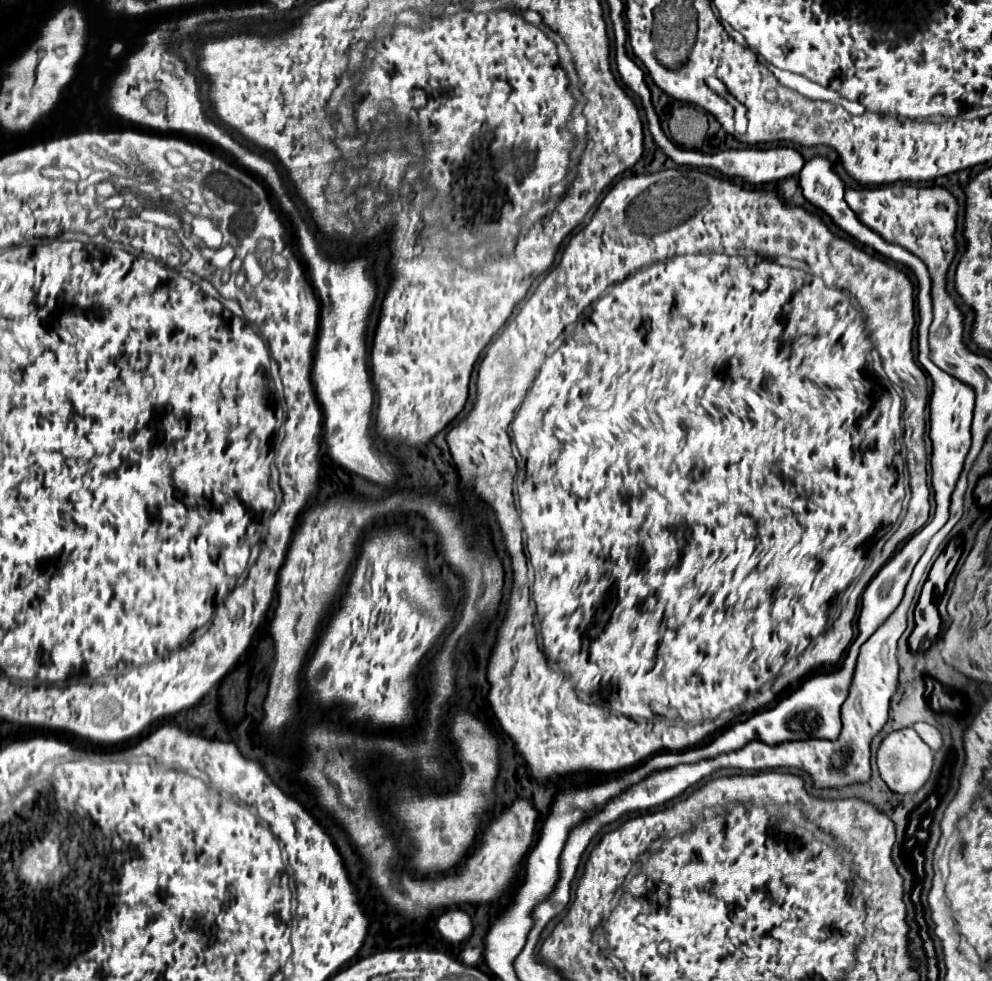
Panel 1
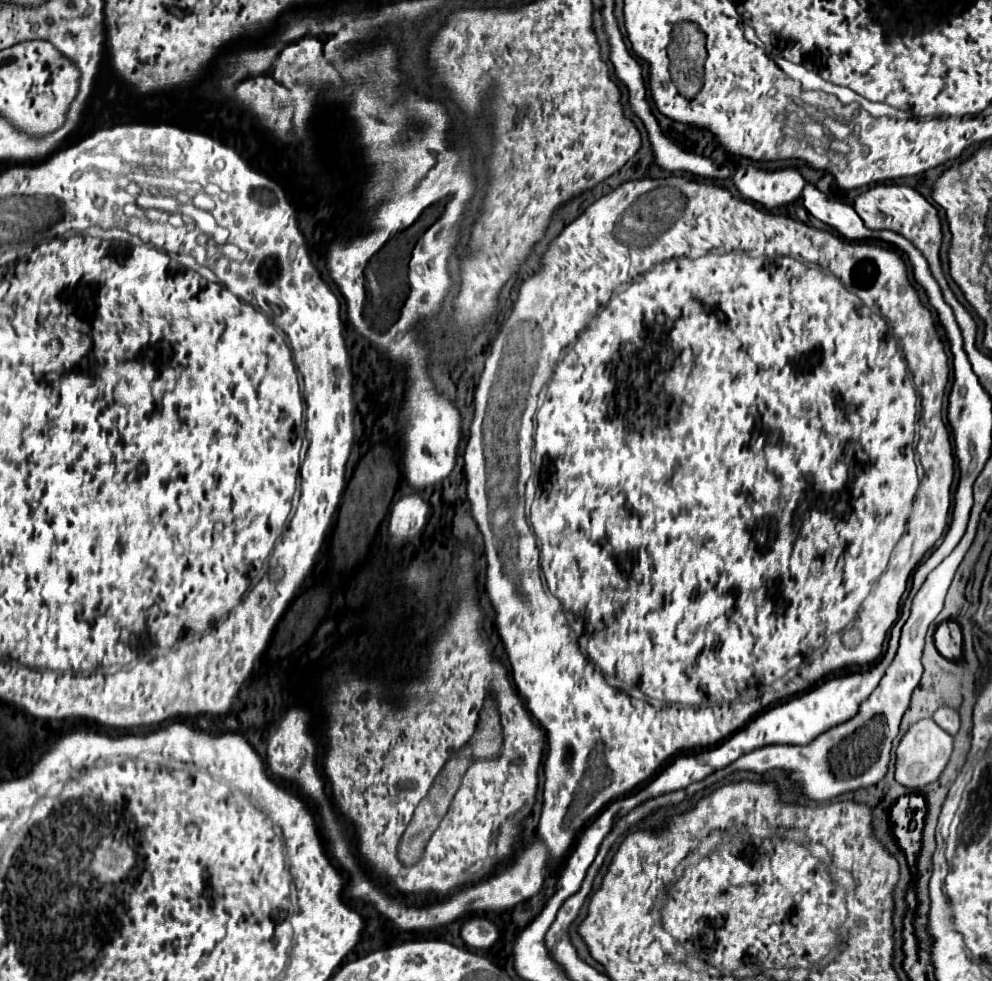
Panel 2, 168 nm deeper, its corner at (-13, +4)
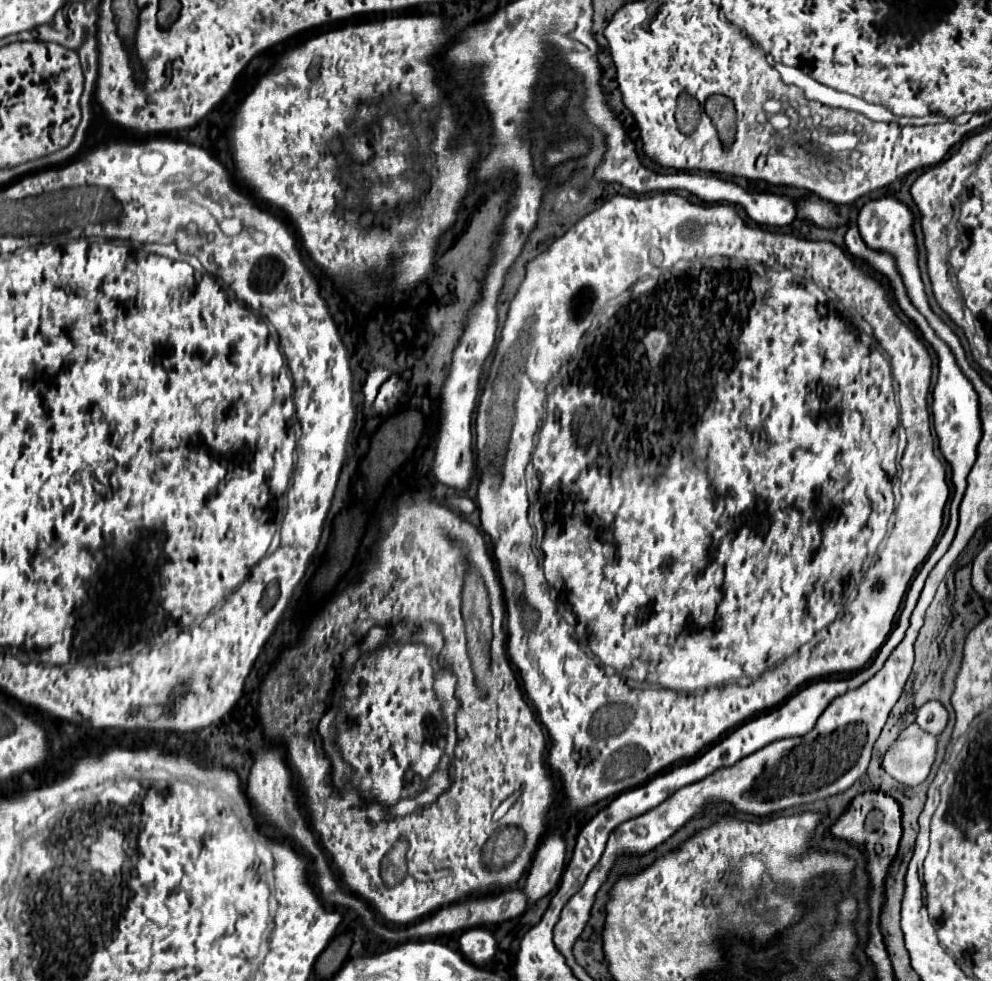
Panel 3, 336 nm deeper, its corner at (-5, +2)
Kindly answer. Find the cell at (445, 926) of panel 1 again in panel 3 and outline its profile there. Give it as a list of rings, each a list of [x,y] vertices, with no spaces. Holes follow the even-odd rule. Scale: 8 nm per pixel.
[[[473,927],[461,935],[459,947],[467,961],[473,961],[473,965],[481,965],[495,955],[497,943],[487,927]]]

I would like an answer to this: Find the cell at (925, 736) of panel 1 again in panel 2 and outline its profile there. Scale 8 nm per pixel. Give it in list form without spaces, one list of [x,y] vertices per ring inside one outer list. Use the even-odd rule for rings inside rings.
[[[939,707],[933,715],[933,721],[941,729],[949,731],[949,735],[955,735],[959,731],[959,713],[953,707]]]

